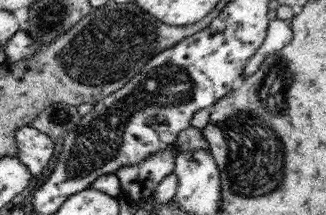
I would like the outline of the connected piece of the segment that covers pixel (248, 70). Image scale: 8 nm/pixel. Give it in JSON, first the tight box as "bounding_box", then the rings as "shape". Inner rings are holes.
{"bounding_box":[239,18,292,81],"shape":[[[278,18],[270,20],[267,35],[262,46],[260,46],[256,51],[256,54],[246,63],[239,81],[246,77],[251,77],[254,72],[258,70],[260,63],[266,58],[266,56],[280,50],[283,46],[286,46],[291,38],[292,29],[285,21]]]}

